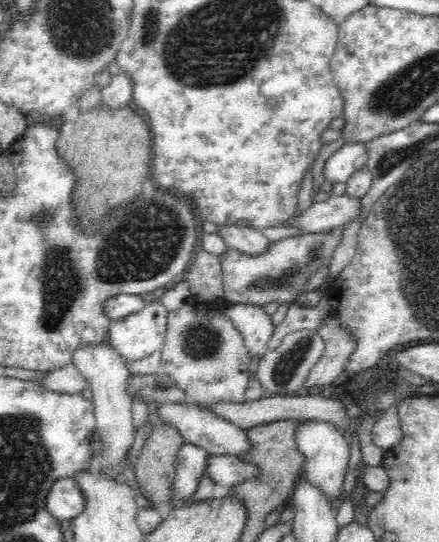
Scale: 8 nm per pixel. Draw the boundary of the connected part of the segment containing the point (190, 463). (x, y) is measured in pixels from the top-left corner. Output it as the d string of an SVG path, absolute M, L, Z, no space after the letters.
M185 442L175 461L175 476L172 484L173 498L176 500L177 506L183 505L186 499L190 499L198 492L198 485L204 469L206 469L206 461L209 454L198 445Z

